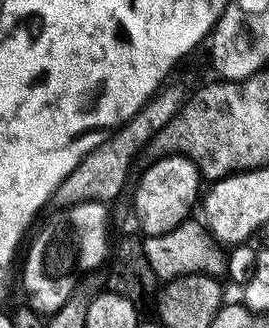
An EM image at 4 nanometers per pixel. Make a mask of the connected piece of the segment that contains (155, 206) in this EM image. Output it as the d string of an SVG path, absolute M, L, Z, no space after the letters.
M165 154L153 157L151 161L141 172L136 182L136 191L132 194L132 206L136 209L136 218L145 235L170 232L170 228L178 228L178 224L189 221L191 214L188 213L195 206L197 209L202 194L202 179L198 168L186 156Z

